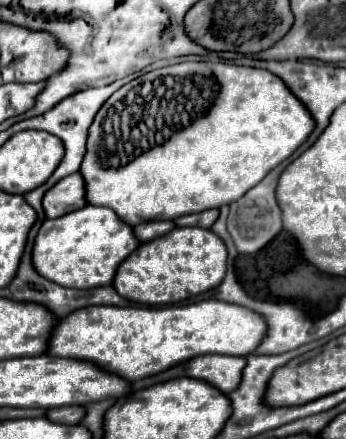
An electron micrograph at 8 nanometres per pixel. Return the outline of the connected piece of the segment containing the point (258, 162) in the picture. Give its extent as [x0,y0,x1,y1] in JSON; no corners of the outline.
[81,62,315,226]

